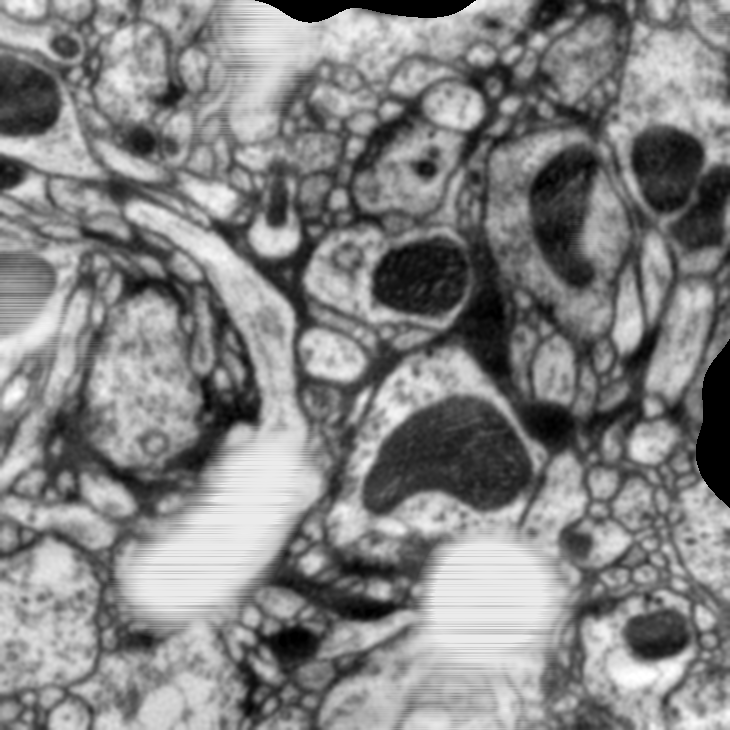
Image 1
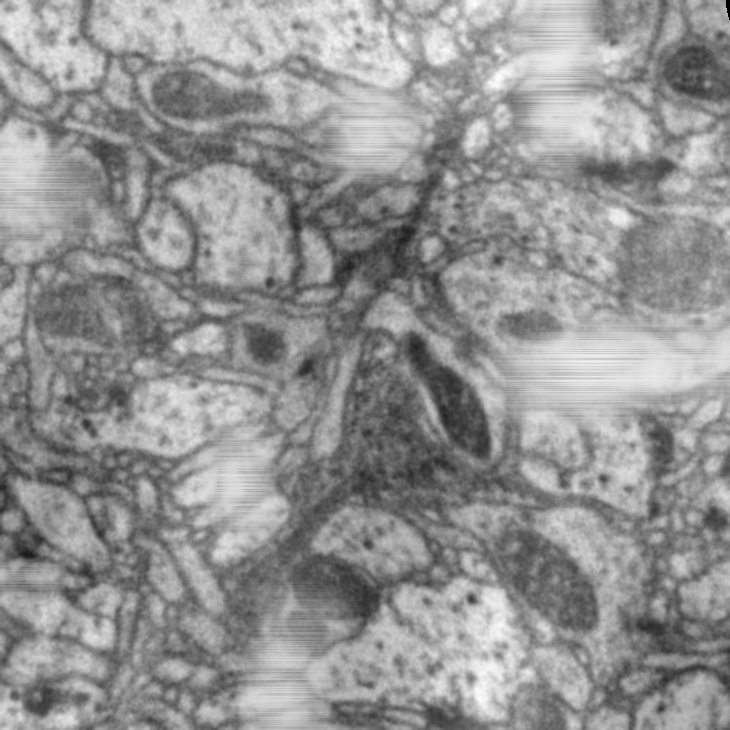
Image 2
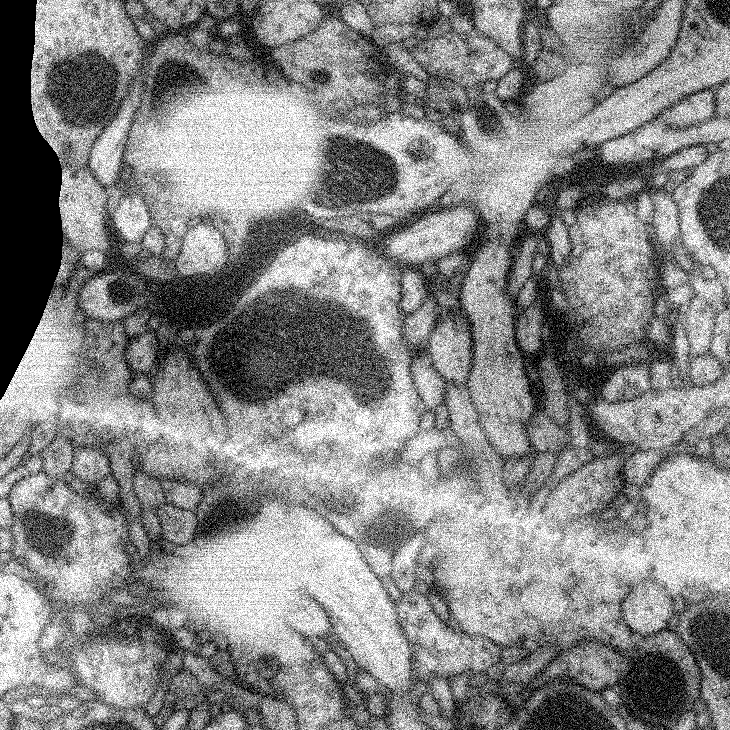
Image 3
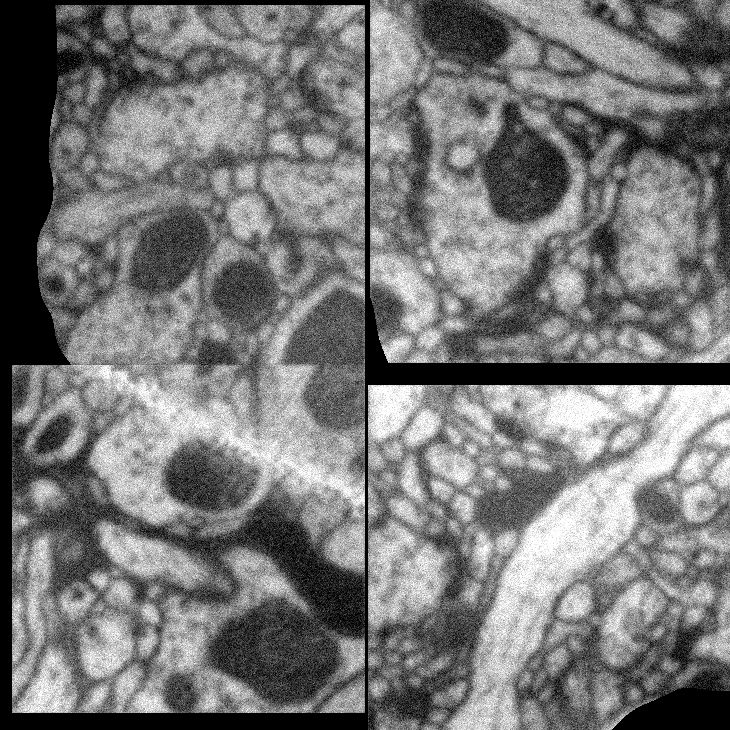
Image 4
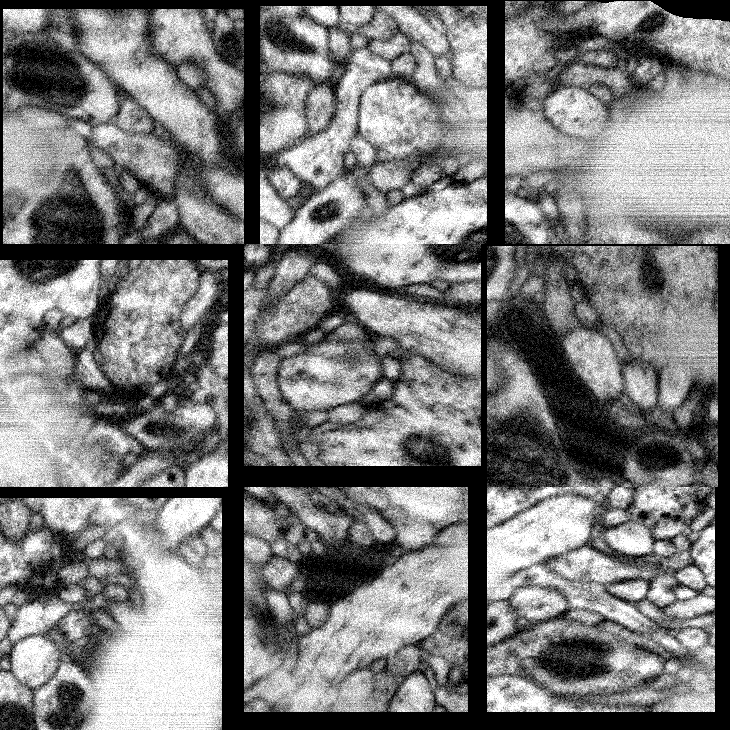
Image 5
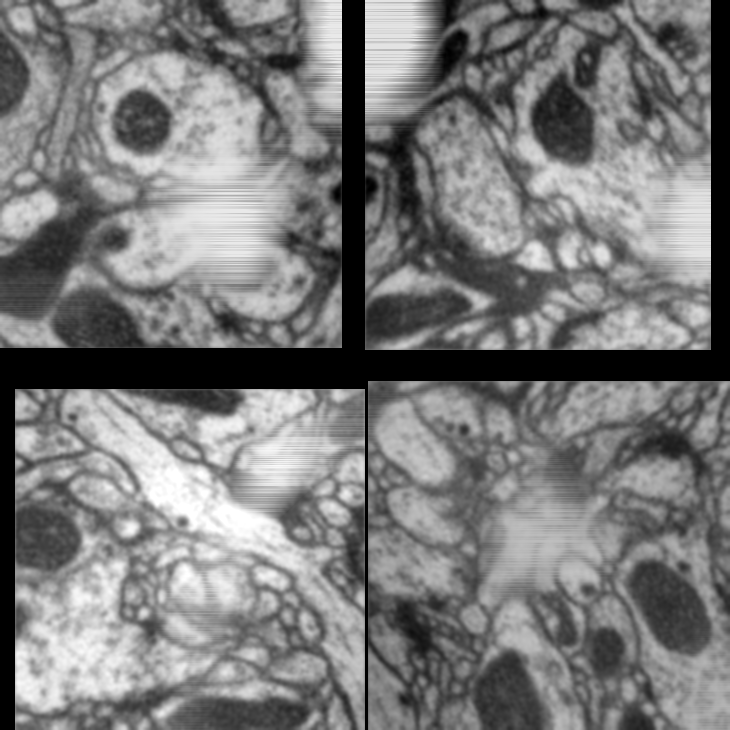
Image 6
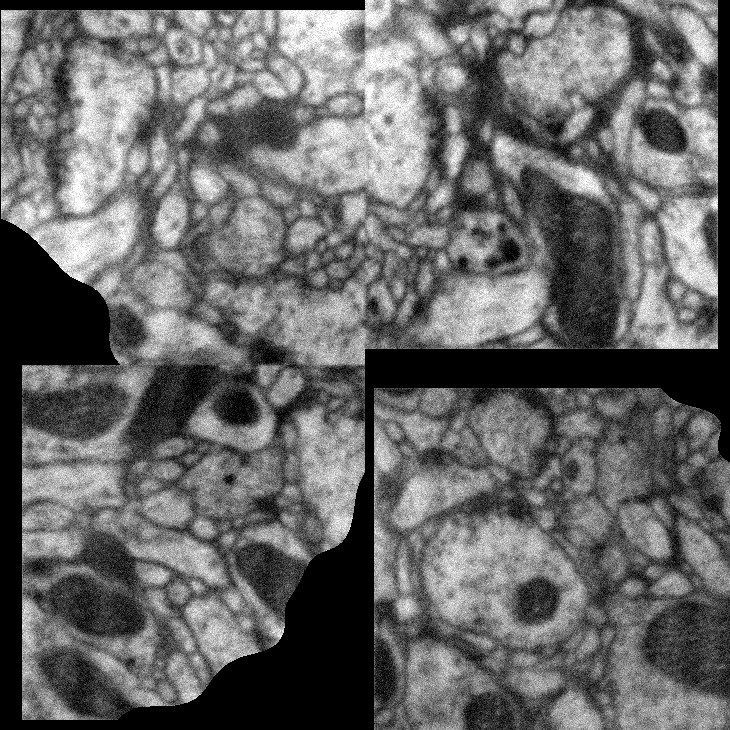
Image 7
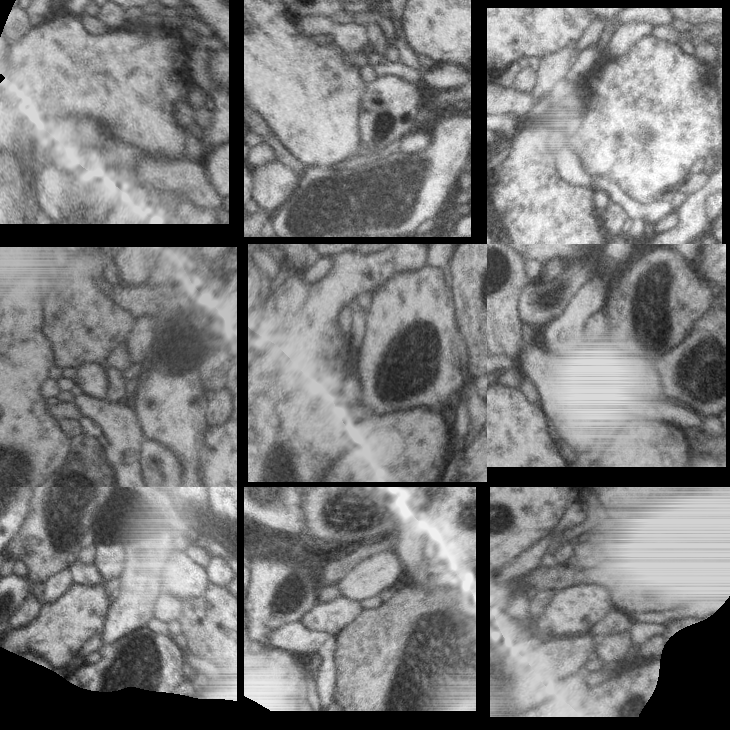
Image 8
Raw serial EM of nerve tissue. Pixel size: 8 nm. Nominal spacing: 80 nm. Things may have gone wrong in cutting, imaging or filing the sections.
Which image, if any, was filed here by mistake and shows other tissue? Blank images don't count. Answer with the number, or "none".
2

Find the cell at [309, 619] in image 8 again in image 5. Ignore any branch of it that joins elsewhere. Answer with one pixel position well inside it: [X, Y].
[641, 384]

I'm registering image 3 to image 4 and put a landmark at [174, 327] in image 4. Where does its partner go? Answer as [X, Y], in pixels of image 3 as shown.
[727, 716]

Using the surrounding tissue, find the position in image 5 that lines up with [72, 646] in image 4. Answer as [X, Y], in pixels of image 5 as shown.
[277, 381]

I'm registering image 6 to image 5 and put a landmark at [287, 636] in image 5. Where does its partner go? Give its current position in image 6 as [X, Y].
[339, 554]

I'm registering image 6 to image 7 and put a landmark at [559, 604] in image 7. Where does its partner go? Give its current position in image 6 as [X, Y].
[116, 107]

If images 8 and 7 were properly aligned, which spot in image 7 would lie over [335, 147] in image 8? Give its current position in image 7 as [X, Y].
[516, 295]

